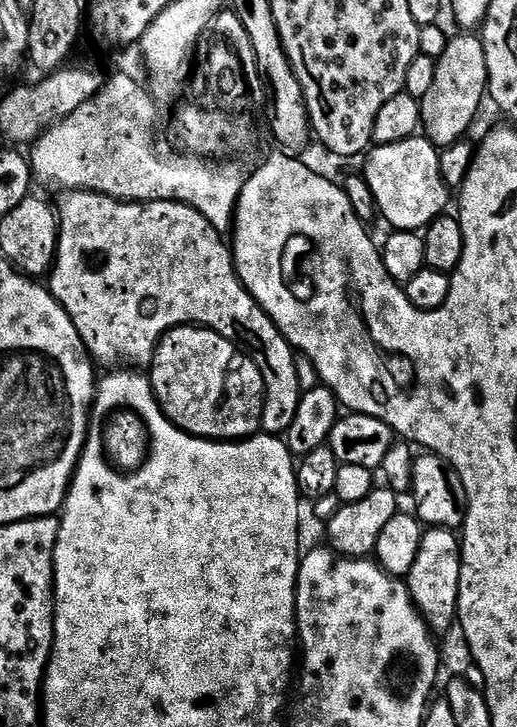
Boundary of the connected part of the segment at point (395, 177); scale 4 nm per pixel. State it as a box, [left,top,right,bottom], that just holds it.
[362,134,450,233]

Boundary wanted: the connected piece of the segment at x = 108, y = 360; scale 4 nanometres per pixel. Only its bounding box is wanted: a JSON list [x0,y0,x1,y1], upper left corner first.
[50,190,302,434]

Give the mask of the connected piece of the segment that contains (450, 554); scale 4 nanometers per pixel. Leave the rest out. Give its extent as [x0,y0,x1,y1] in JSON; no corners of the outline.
[406,527,462,633]

